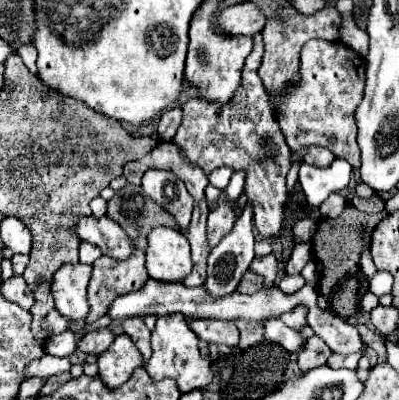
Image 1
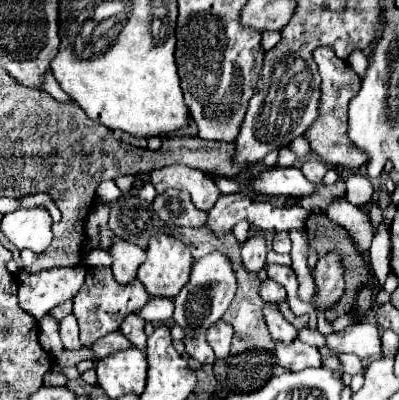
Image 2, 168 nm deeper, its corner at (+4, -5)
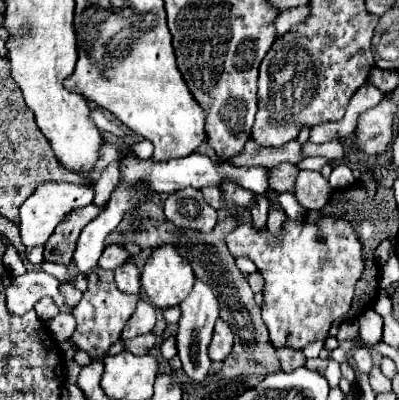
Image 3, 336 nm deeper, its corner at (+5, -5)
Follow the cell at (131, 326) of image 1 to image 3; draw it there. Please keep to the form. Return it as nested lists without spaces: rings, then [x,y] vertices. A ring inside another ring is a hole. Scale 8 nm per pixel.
[[[142,296],[136,312],[130,316],[130,320],[126,322],[126,326],[122,330],[122,338],[134,338],[134,336],[140,336],[140,334],[148,334],[148,332],[152,332],[154,324],[156,324],[154,306],[148,304],[146,296]]]

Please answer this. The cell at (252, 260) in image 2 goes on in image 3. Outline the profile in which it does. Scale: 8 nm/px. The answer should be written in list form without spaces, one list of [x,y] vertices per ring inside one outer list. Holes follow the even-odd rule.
[[[256,196],[252,204],[252,224],[258,228],[258,232],[266,232],[266,214],[268,214],[268,198]]]

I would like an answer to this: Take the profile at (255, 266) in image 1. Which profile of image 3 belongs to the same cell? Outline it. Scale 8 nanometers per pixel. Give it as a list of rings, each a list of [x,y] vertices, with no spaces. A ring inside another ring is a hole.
[[[276,348],[276,356],[278,356],[284,372],[290,372],[290,370],[300,368],[302,362],[306,360],[306,358],[302,356],[302,352],[298,352],[298,350],[294,350],[294,348]]]

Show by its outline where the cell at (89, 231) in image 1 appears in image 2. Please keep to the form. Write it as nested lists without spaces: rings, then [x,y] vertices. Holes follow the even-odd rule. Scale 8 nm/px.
[[[115,238],[115,244],[113,248],[109,250],[111,252],[111,258],[113,258],[113,274],[115,274],[115,280],[119,284],[131,284],[137,276],[137,270],[139,266],[145,262],[147,254],[145,250],[141,250],[139,246],[135,244],[129,244],[121,238]]]

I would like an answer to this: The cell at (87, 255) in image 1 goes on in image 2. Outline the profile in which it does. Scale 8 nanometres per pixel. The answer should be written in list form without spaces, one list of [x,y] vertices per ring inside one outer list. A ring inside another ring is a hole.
[[[97,248],[95,252],[91,252],[91,256],[87,256],[87,264],[89,266],[111,266],[111,256],[107,250]]]

